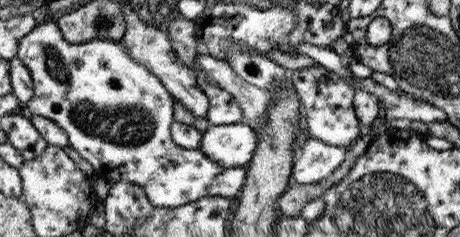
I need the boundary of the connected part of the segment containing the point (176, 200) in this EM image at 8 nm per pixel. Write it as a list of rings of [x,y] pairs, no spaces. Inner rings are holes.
[[[53,17],[38,24],[20,42],[17,57],[30,70],[34,96],[26,104],[34,114],[56,122],[69,135],[69,146],[94,168],[97,178],[110,183],[130,182],[142,187],[158,207],[174,208],[205,195],[230,199],[244,185],[247,165],[220,167],[199,149],[186,149],[171,138],[175,101],[164,84],[141,63],[130,59],[119,40],[91,39],[84,43],[66,41]]]

